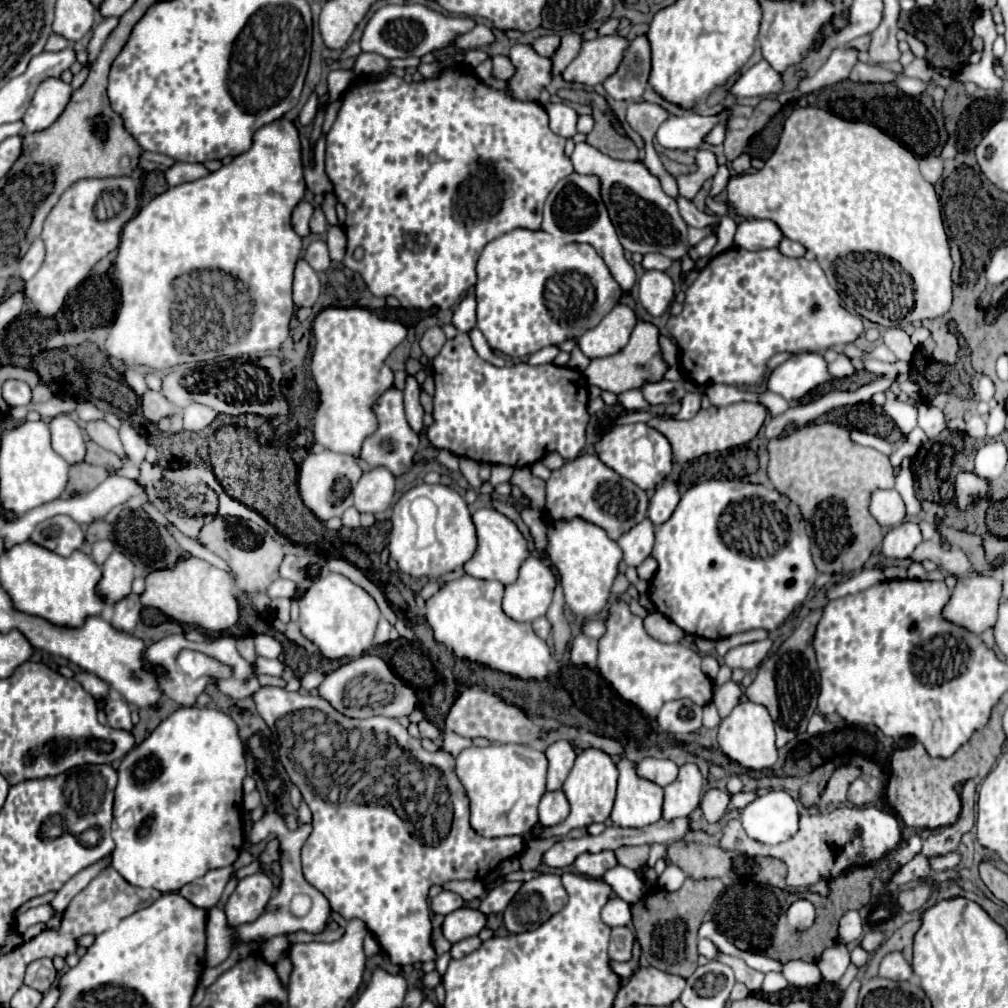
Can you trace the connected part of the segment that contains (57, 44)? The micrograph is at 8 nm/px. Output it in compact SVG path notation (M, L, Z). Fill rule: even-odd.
M50 34L48 44L46 44L46 50L50 50L50 52L58 52L58 50L64 50L64 48L68 48L68 46L70 46L70 42L68 42L64 36Z

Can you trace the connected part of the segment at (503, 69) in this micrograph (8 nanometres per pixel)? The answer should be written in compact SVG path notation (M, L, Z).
M494 56L492 58L492 76L498 80L508 80L512 76L514 68L512 62L506 56Z

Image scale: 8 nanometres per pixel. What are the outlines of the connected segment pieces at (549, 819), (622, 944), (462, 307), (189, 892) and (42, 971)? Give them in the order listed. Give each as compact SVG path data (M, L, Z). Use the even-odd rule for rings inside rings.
M562 790L546 792L540 800L538 812L540 812L540 824L542 826L560 824L562 820L568 818L568 812L570 812L570 804L568 804L566 794Z
M626 926L612 928L608 956L616 962L628 962L632 958L632 944L634 944L634 934Z
M472 294L464 296L458 304L458 308L454 310L452 316L452 324L460 330L460 332L468 332L474 324L476 324L476 300Z
M255 859L248 868L240 868L240 870L236 870L232 866L210 870L204 876L196 878L194 882L186 884L180 890L186 890L186 898L192 900L192 904L196 904L198 908L206 908L208 910L208 908L214 908L218 904L230 874L236 874L238 878L244 878L244 876L248 876L248 874L252 874L252 872L256 872L259 869L260 863L258 859Z
M40 958L40 960L34 960L28 968L26 968L26 980L24 984L46 994L56 982L56 968L52 964L50 958Z

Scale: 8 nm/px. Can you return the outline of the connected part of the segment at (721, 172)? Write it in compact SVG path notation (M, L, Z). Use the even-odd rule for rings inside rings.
M721 165L718 167L718 171L713 177L713 183L709 193L711 198L714 198L725 189L729 176L730 172L727 165Z

